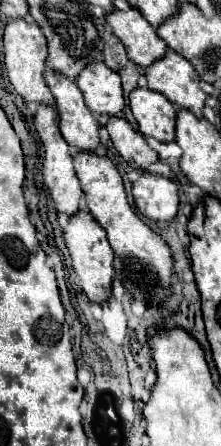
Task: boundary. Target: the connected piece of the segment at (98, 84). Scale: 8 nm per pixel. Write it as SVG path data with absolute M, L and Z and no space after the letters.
M98 62L86 66L76 78L78 88L84 94L86 106L96 114L120 116L124 110L122 82L118 72L110 70L106 64Z

